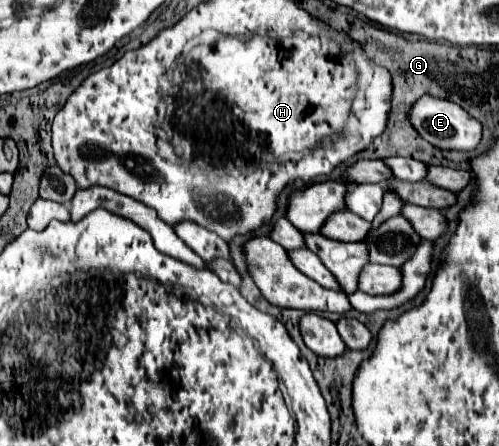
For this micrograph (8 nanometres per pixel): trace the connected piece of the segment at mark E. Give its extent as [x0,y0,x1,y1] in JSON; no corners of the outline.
[409,95,481,151]

